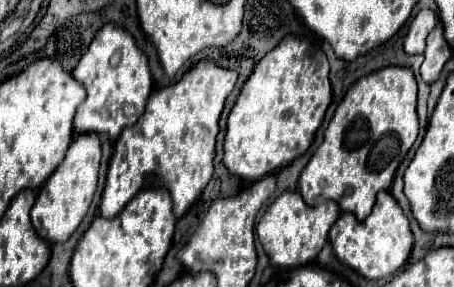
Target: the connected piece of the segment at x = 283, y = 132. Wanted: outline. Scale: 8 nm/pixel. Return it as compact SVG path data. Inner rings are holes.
M286 36L274 50L268 52L268 56L264 56L256 64L254 72L242 86L240 96L228 116L228 130L224 140L224 164L228 164L230 174L254 182L288 166L294 158L302 156L310 148L332 98L328 70L330 66L324 52L312 46L308 40L300 40L296 36Z

